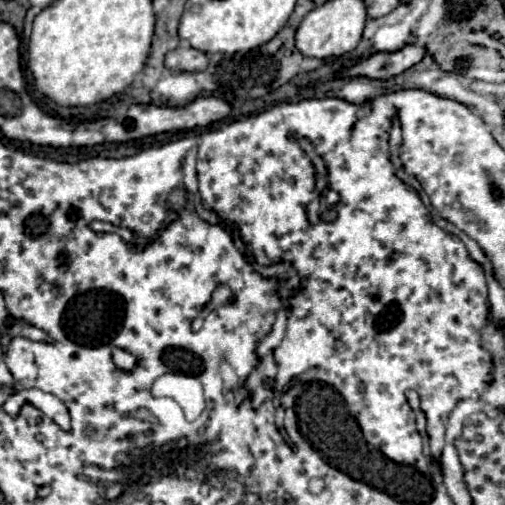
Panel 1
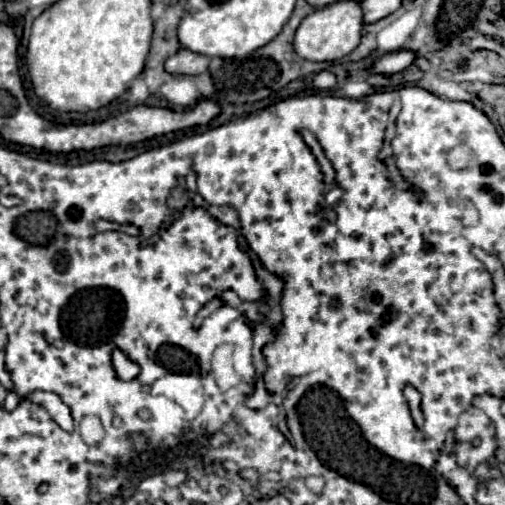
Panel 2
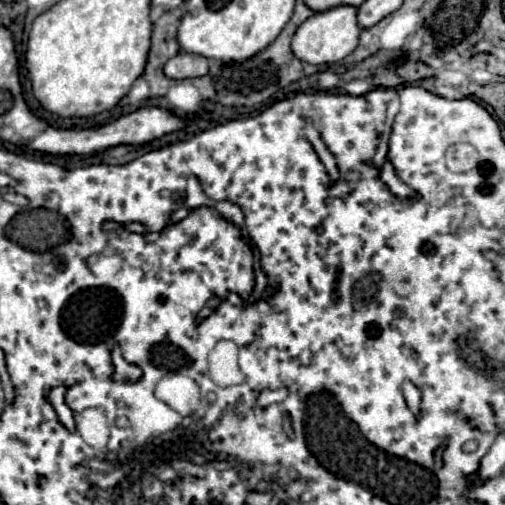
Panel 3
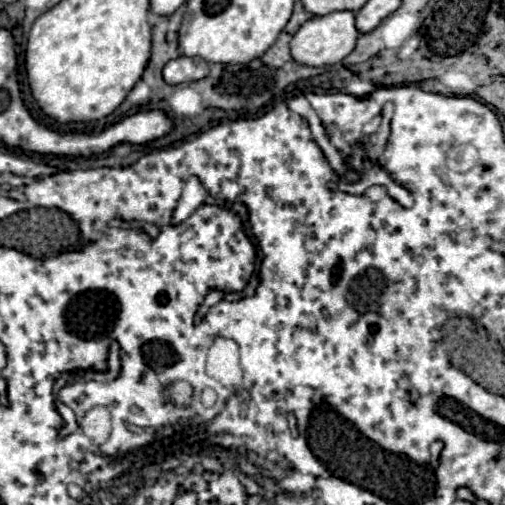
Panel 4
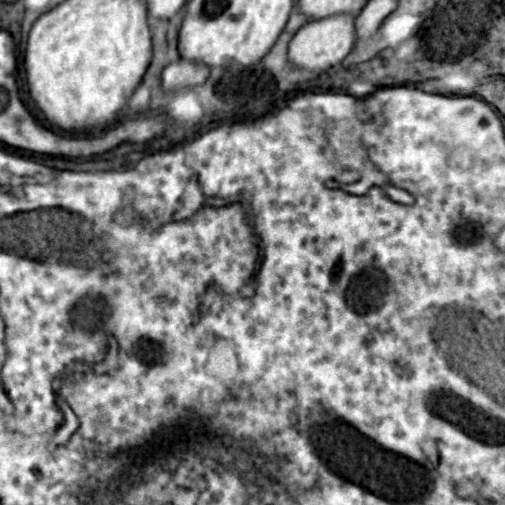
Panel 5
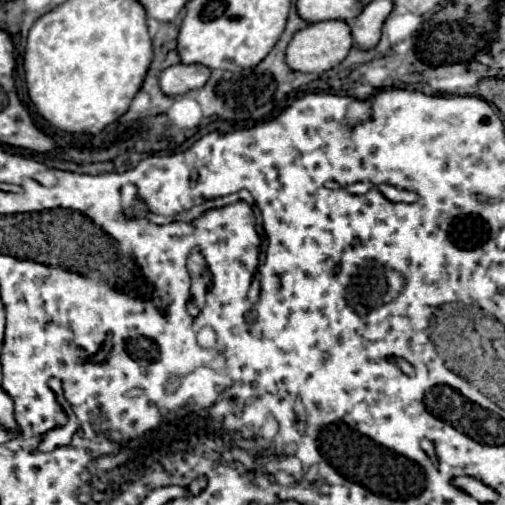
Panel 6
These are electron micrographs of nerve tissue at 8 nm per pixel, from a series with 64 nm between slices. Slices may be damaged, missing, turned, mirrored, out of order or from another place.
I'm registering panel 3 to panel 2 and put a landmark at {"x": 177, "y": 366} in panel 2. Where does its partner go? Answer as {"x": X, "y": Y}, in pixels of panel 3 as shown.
{"x": 177, "y": 366}

